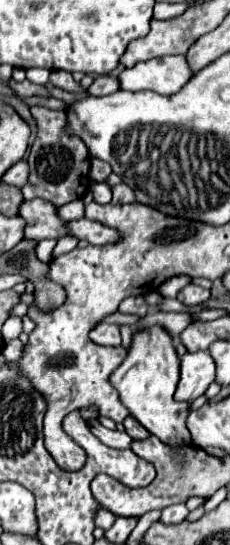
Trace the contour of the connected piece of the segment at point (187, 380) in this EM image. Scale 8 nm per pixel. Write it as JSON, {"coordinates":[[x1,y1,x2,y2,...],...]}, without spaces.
{"coordinates":[[186,352,180,366,180,384,174,394,180,402,192,402,202,396,214,382,214,360,208,352]]}

